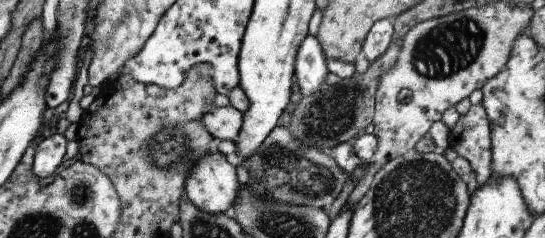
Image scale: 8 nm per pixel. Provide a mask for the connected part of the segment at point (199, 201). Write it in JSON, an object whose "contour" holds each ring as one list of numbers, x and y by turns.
{"contour":[[220,152,206,154,202,156,198,154,198,162,196,166,186,175,184,181,184,196,196,208,209,214,224,213,224,211,235,202,239,192,239,172,233,167,224,155]]}

